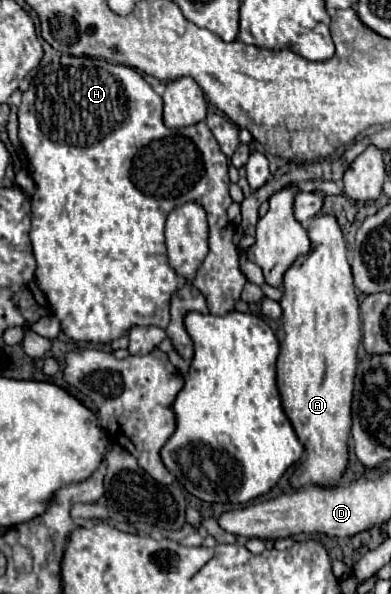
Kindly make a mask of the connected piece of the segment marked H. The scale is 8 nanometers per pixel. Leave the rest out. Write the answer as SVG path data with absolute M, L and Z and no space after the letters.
M59 55L33 73L29 89L23 93L19 139L29 161L29 175L37 187L31 197L29 233L37 261L35 279L69 339L109 343L135 325L167 327L171 293L185 285L185 277L169 265L163 225L173 205L181 205L187 199L199 203L211 219L209 255L193 277L193 285L207 295L213 315L233 311L247 277L239 269L233 227L227 225L227 207L233 203L227 195L229 163L203 121L177 131L169 129L161 121L159 95L133 67L91 57Z

